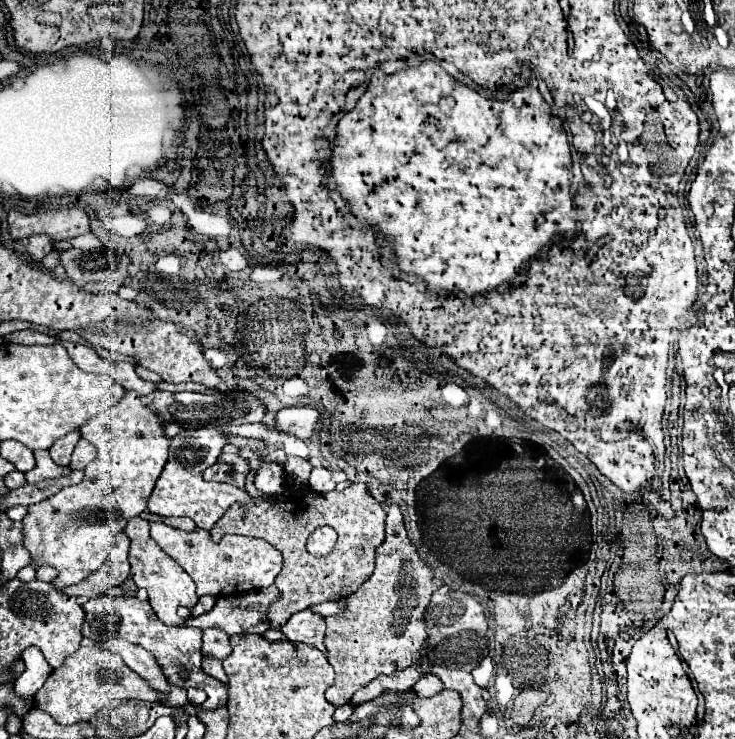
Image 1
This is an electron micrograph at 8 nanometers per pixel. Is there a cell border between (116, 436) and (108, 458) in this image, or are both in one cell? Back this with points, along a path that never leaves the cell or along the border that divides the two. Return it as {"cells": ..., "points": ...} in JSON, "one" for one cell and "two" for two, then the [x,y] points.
{"cells":"one","points":[[103,454]]}

